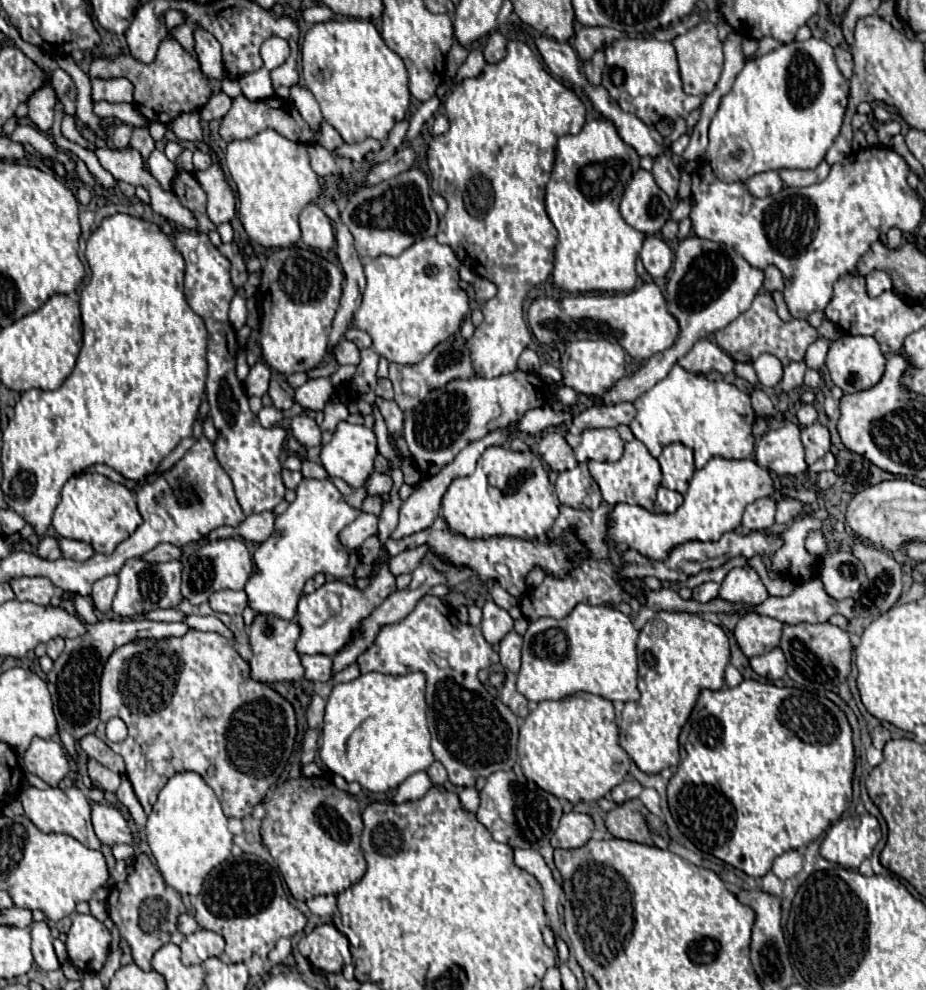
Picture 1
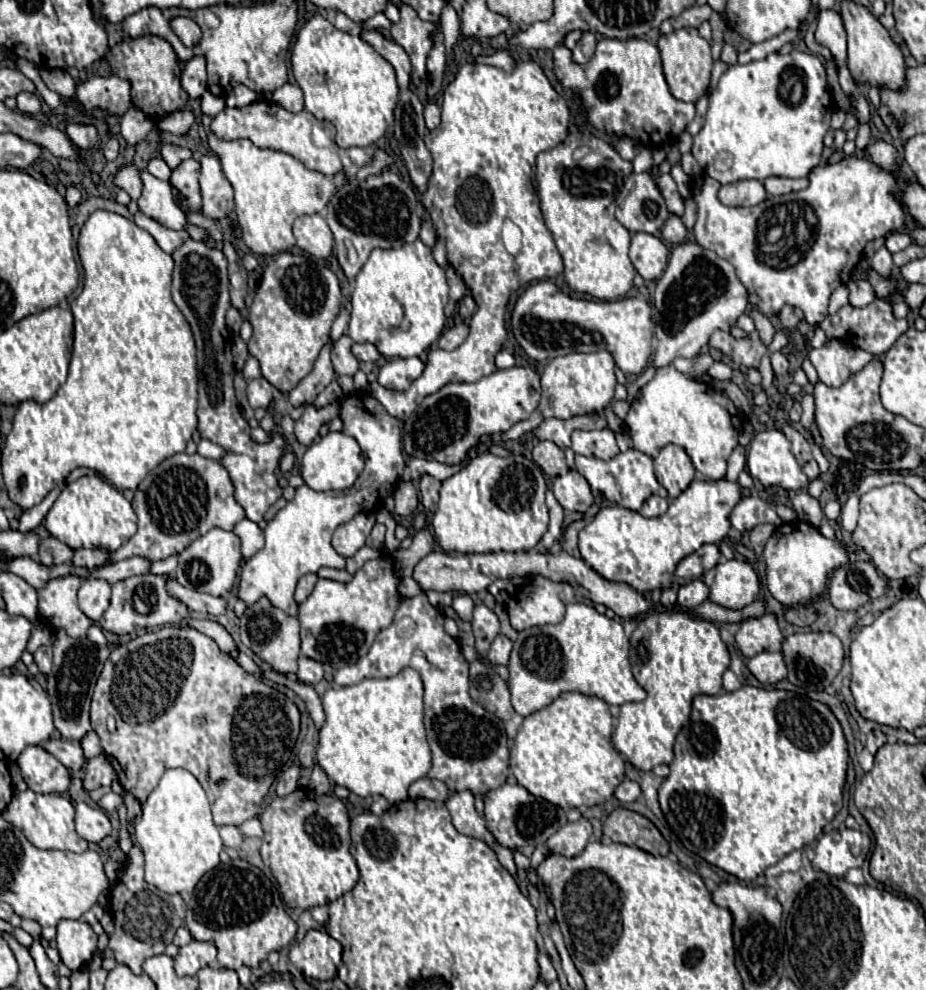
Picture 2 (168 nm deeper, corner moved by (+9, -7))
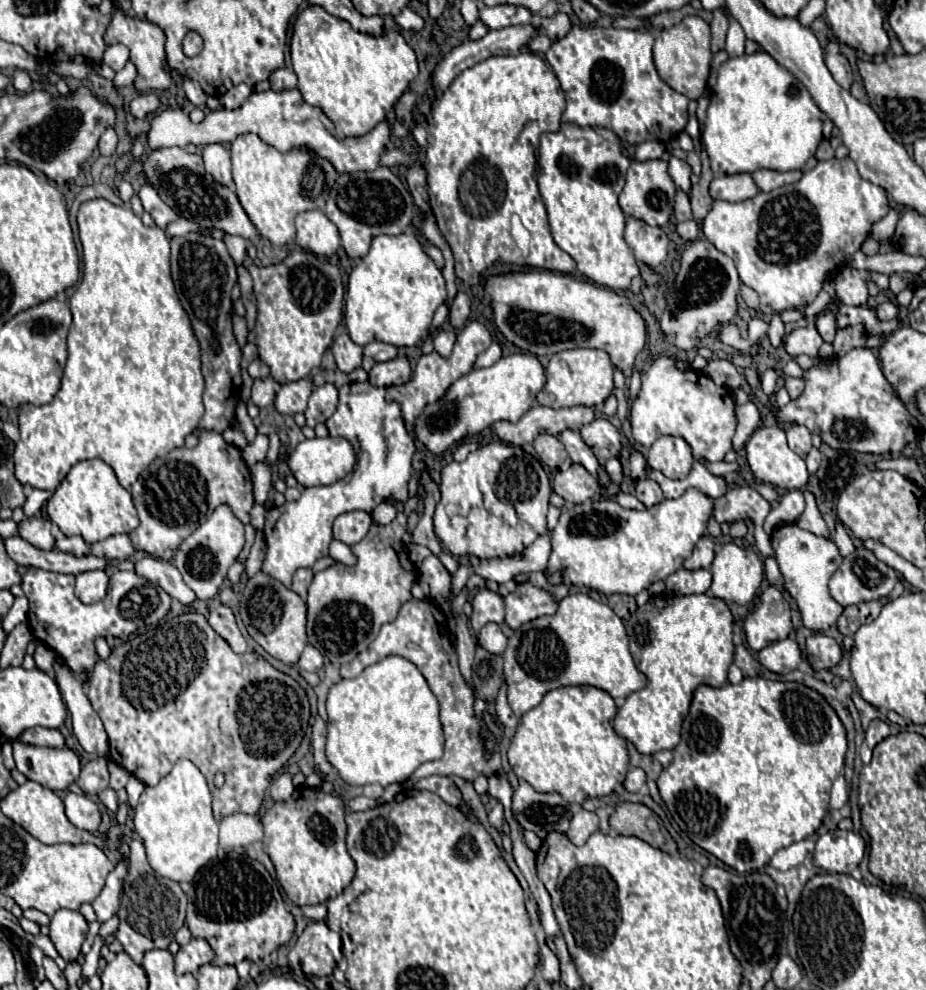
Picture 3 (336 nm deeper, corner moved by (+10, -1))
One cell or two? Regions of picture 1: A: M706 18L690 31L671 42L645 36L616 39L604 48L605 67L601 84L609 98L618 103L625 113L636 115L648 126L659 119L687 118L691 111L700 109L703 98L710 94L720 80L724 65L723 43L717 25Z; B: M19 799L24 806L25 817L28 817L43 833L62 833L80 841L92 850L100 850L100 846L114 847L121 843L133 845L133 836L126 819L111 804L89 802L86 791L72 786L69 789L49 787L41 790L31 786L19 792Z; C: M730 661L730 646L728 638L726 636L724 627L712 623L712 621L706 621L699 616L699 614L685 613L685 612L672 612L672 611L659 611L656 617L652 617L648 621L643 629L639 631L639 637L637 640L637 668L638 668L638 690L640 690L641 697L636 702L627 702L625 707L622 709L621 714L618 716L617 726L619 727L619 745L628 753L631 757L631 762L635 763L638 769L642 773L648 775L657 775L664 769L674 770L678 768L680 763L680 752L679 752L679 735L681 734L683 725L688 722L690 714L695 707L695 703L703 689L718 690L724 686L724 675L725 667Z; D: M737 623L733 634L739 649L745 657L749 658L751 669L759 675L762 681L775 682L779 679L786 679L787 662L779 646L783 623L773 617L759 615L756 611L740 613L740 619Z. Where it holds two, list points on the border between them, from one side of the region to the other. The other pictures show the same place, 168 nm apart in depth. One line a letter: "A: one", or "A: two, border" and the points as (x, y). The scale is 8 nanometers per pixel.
A: two, border (671, 42), (676, 54), (682, 89), (687, 94), (693, 94), (702, 98)
B: two, border (91, 802), (91, 825), (95, 835), (103, 843)
C: one
D: two, border (778, 646), (763, 653), (749, 658)

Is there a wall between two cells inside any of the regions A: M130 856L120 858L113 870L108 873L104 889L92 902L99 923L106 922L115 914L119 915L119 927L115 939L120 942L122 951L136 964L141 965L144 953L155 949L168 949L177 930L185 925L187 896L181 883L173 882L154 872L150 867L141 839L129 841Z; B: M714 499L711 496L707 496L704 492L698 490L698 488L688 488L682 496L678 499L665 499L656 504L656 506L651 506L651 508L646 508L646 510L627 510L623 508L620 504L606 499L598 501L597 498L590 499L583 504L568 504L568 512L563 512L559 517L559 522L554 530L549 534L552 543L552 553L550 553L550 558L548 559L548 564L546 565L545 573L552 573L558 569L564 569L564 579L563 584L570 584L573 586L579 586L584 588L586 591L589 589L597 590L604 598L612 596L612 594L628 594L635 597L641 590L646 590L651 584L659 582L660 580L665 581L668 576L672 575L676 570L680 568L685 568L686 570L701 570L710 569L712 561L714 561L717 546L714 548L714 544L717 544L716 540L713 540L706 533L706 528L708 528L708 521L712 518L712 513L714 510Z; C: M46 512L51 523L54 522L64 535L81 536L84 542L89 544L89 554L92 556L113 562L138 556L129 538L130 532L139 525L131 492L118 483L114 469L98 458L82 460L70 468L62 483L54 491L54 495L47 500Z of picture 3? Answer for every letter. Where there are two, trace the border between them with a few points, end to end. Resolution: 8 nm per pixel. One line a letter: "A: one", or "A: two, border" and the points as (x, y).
A: two, border (127, 859), (126, 876), (122, 883), (117, 913)
B: two, border (706, 535), (693, 546), (691, 553), (683, 561), (683, 566)
C: two, border (128, 535), (125, 533), (114, 534), (89, 544)

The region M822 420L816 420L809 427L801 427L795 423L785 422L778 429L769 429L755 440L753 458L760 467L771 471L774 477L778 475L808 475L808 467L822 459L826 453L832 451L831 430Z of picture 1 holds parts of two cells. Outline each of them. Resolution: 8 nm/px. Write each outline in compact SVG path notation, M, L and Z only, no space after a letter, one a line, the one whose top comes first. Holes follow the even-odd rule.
M816 420L813 425L801 428L801 441L805 450L805 463L812 465L832 451L831 430L822 420Z
M785 422L778 429L769 429L755 440L753 458L760 467L778 475L808 475L805 450L801 441L801 426Z

